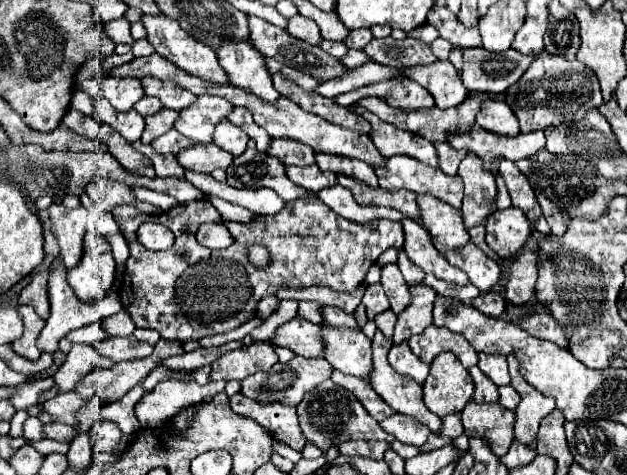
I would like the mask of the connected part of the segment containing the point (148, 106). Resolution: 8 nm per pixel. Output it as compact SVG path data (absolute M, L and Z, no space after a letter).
M143 96L143 98L135 104L135 110L137 110L141 116L157 114L161 108L163 108L163 106L161 106L159 98L151 98L151 96Z

